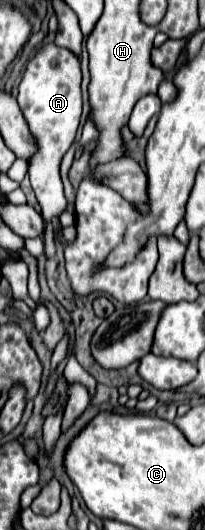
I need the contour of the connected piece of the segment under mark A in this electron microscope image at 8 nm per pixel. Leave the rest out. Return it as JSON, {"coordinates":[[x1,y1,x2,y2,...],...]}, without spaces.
{"coordinates":[[50,43,38,48,38,52,28,60,26,70,22,74,22,82,18,86,18,106,22,108,24,120,36,142,36,152,28,160,28,176,42,208,42,216,46,220,60,216,66,210,60,162,74,142,82,116,80,80,80,58,74,56,74,52]]}

